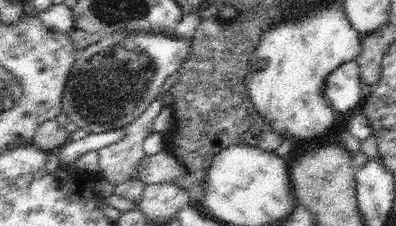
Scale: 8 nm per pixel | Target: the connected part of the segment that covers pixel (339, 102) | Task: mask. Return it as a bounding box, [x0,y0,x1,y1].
[328,59,361,114]

